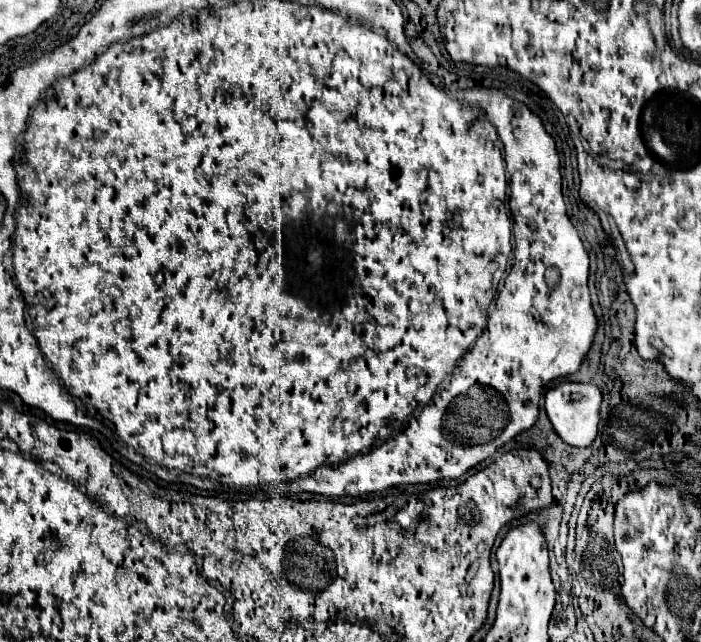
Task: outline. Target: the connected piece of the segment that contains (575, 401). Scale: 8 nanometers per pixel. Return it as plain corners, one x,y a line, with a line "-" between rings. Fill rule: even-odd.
562,382
544,394
544,410
554,426
554,432
566,444
576,448
584,448
594,442
600,422
600,402
602,402
600,388
596,388
594,384
580,384
580,382

